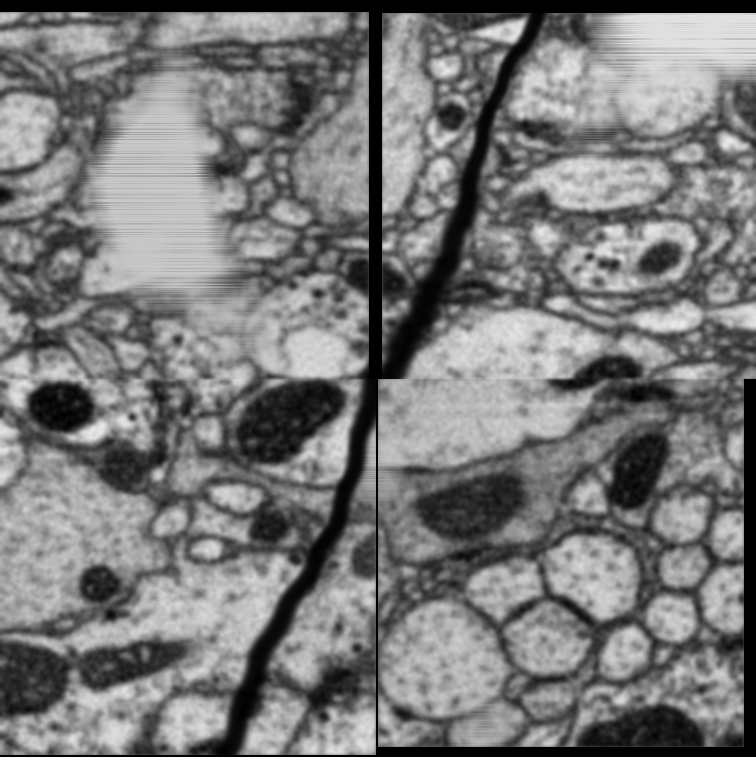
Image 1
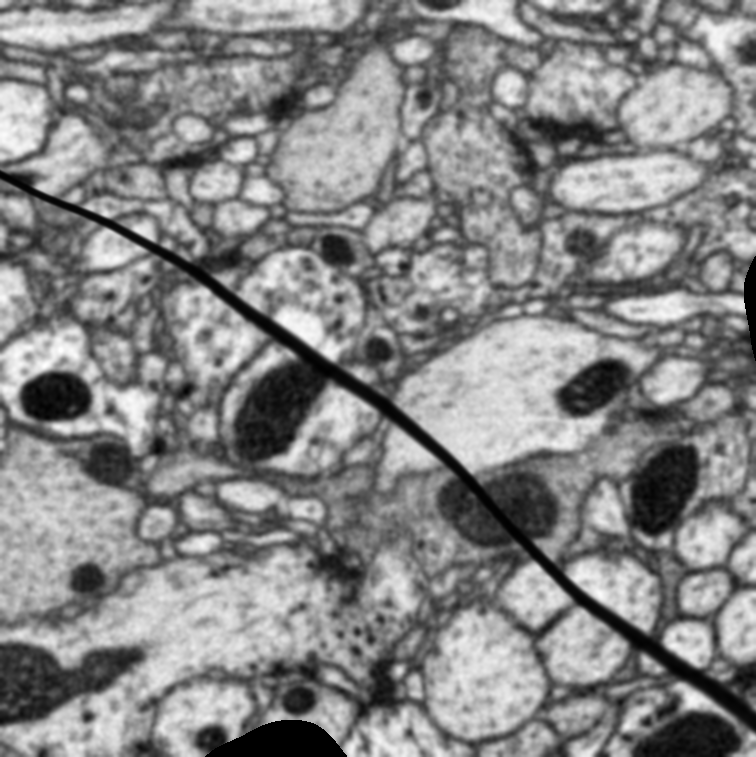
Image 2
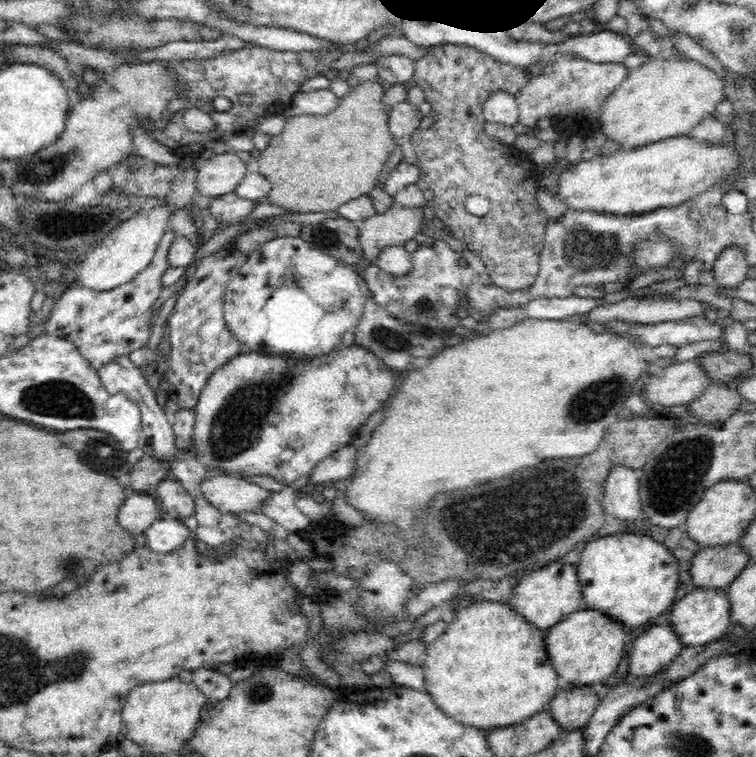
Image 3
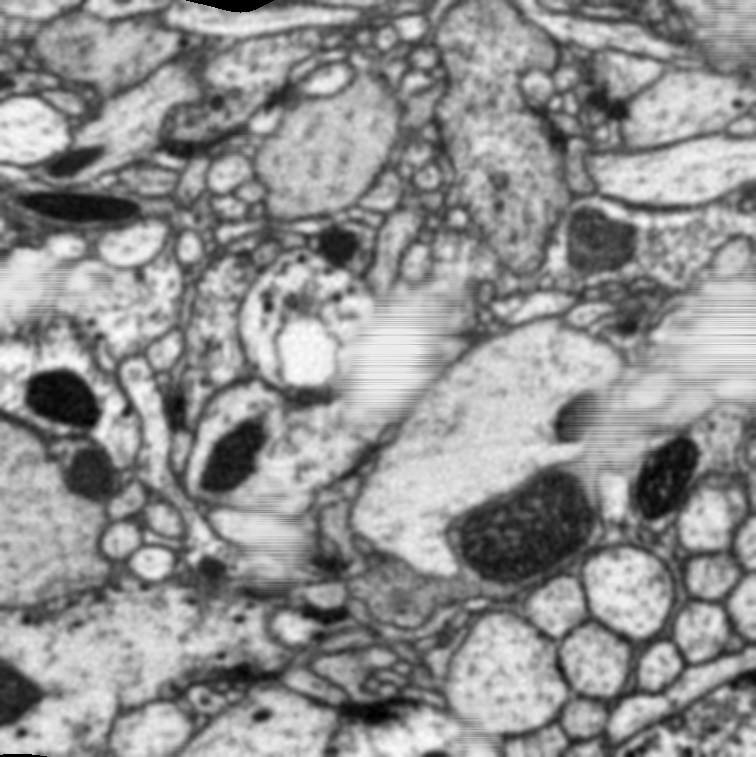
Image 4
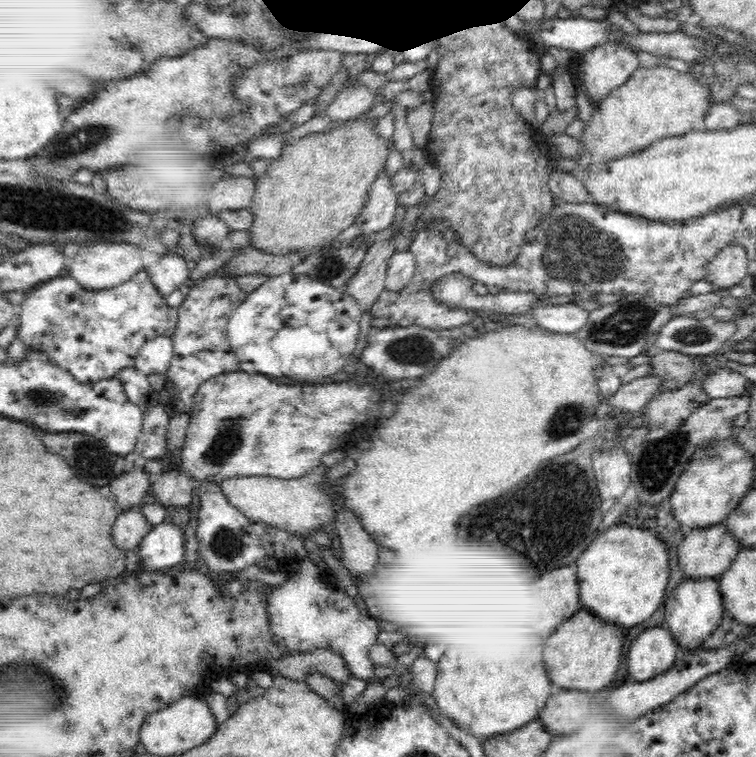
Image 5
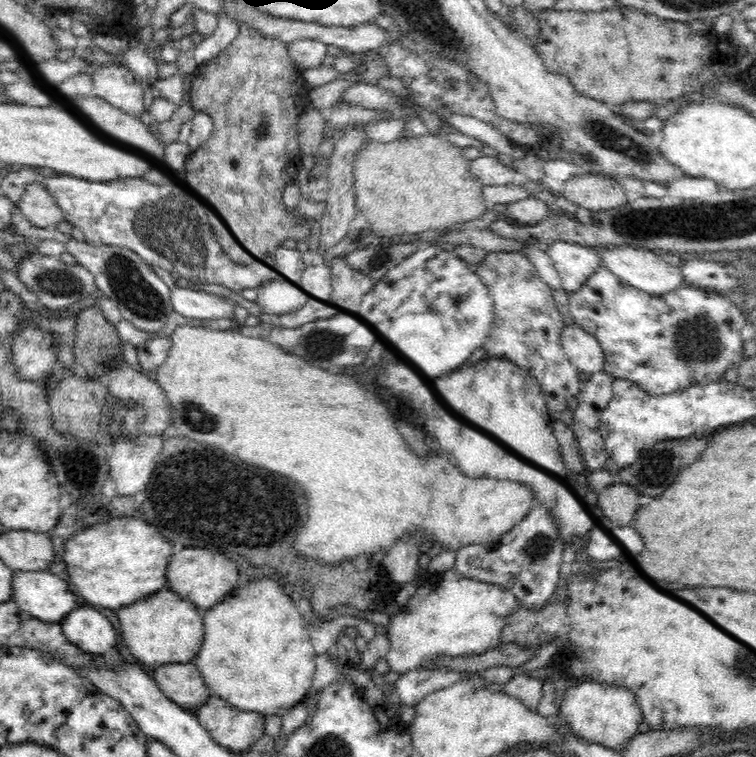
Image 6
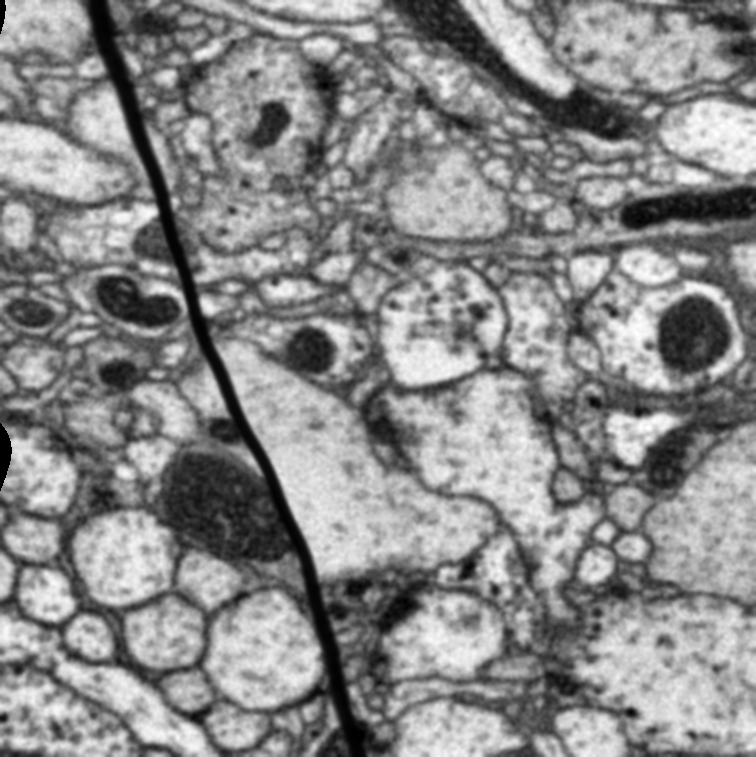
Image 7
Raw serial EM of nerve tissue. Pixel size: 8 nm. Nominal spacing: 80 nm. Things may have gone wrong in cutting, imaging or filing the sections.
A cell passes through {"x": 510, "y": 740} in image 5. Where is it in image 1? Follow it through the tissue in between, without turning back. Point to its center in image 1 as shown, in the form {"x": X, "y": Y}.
{"x": 503, "y": 721}

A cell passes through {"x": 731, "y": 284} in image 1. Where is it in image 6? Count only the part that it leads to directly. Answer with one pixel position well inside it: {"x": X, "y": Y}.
{"x": 38, "y": 208}

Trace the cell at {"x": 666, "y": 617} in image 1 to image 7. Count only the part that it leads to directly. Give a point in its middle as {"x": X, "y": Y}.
{"x": 44, "y": 593}

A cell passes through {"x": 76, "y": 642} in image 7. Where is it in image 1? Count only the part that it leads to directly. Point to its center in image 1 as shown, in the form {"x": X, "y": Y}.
{"x": 626, "y": 654}

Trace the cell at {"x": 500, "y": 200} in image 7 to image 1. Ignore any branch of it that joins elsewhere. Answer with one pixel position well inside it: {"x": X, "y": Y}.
{"x": 353, "y": 164}

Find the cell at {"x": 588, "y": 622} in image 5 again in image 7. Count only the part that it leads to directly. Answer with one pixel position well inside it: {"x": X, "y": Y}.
{"x": 165, "y": 634}

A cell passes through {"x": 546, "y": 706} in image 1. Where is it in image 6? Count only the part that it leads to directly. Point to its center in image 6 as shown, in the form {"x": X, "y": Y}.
{"x": 183, "y": 686}

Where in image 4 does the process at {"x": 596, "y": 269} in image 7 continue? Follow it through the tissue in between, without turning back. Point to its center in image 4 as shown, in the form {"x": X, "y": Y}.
{"x": 190, "y": 248}

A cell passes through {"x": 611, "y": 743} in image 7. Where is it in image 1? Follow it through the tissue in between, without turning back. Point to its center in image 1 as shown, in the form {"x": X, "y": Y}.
{"x": 204, "y": 736}

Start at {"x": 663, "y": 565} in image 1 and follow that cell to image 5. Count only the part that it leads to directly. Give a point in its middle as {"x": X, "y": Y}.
{"x": 709, "y": 552}

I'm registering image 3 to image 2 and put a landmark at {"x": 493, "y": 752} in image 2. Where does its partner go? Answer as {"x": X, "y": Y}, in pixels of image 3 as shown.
{"x": 499, "y": 742}

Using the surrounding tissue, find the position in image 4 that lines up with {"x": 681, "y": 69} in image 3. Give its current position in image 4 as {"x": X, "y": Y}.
{"x": 714, "y": 73}

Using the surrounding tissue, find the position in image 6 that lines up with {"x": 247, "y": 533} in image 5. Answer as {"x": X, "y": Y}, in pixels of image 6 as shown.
{"x": 515, "y": 538}

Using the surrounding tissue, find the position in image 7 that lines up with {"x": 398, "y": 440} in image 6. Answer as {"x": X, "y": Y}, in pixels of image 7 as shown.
{"x": 374, "y": 464}

